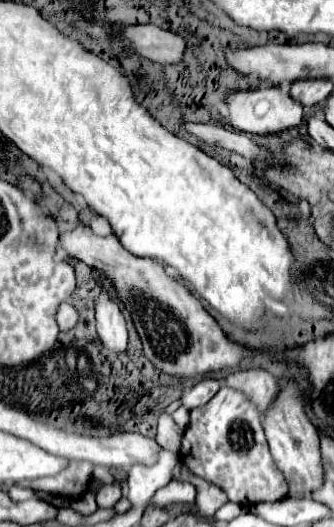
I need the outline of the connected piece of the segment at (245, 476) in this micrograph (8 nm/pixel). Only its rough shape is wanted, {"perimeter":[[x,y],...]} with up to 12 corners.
{"perimeter":[[222,385],[182,459],[238,505],[280,501],[256,405]]}

